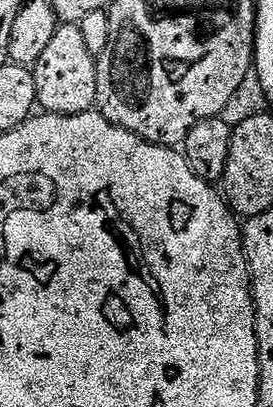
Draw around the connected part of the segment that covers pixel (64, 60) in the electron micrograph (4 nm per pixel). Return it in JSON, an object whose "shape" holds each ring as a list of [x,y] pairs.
{"shape":[[[62,25],[48,44],[48,49],[44,49],[40,61],[34,64],[32,72],[35,79],[35,93],[37,95],[37,106],[43,112],[52,115],[79,115],[91,110],[98,102],[98,65],[96,57],[88,49],[84,41],[84,33],[81,26]]]}

